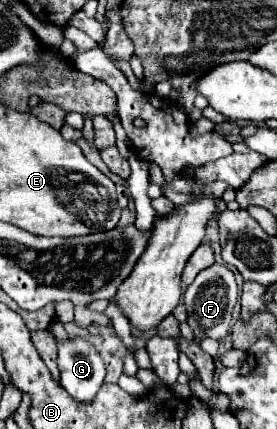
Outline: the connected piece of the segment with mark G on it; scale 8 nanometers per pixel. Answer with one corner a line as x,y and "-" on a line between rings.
83,337
57,341
61,387
79,401
91,401
105,379
105,363
97,347

